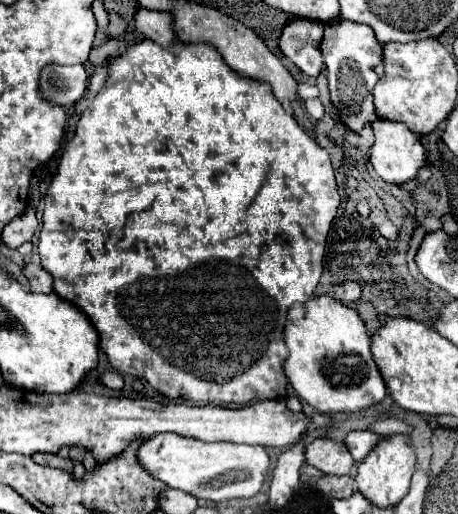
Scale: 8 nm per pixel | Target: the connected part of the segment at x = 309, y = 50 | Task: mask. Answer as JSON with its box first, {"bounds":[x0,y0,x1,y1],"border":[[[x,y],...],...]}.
{"bounds":[279,19,325,77],"border":[[[293,19],[287,23],[279,37],[279,49],[289,57],[305,75],[317,77],[325,67],[319,49],[323,37],[323,23],[311,19]]]}

